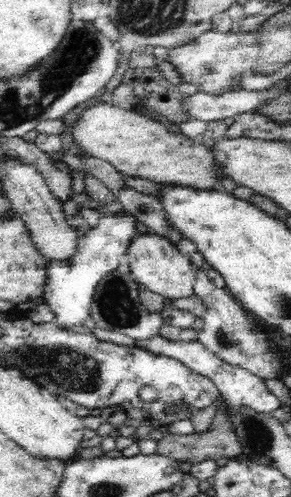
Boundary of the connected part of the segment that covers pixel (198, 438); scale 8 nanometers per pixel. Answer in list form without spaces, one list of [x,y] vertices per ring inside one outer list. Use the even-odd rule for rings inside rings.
[[[219,392],[216,400],[217,410],[213,417],[211,428],[205,432],[193,432],[184,435],[173,434],[169,432],[157,441],[156,453],[159,456],[165,456],[174,460],[175,462],[189,462],[189,464],[199,464],[199,462],[205,462],[205,460],[219,460],[219,458],[232,459],[239,454],[241,450],[241,443],[239,439],[235,437],[232,424],[228,421],[226,412],[226,398]]]

